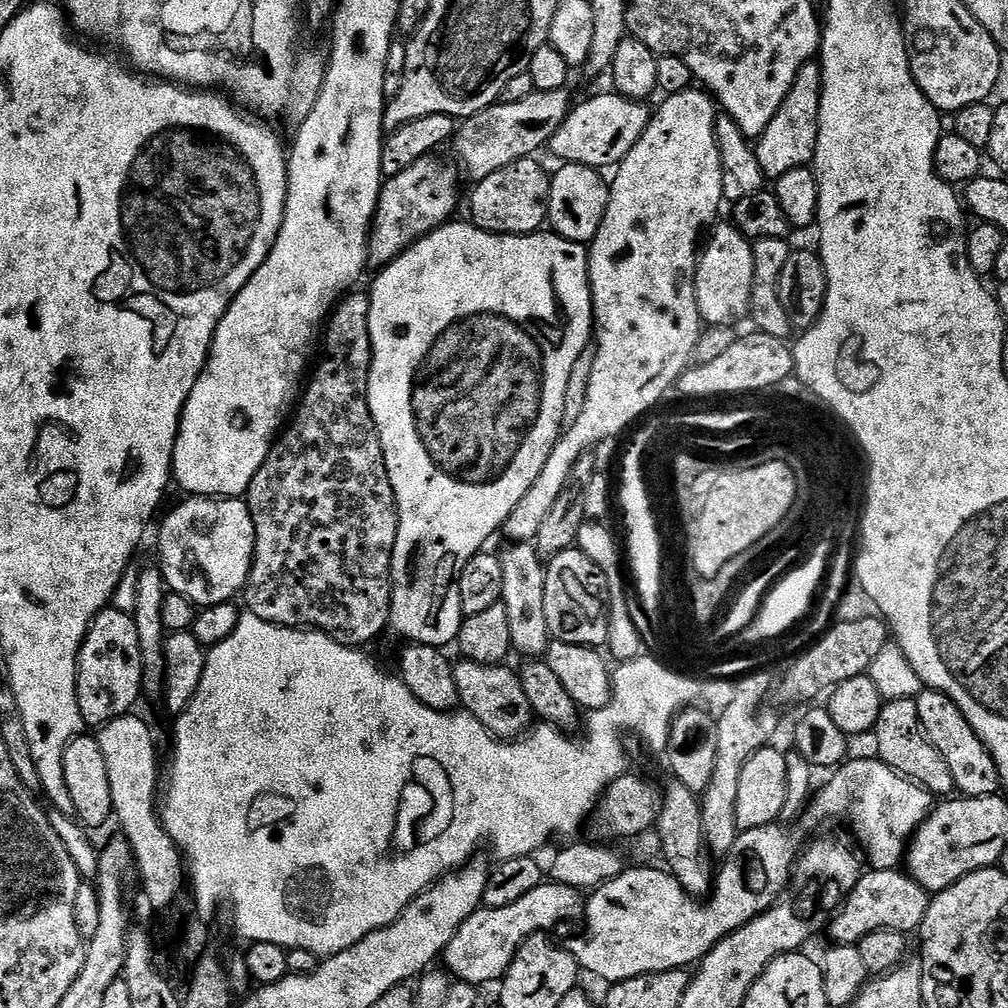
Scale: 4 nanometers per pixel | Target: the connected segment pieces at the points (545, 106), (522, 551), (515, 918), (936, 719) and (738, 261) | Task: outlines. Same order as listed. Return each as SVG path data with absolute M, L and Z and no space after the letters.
M559 88L549 92L532 90L529 93L529 96L521 95L520 100L513 104L491 104L486 110L467 117L459 125L454 137L457 156L455 159L466 176L468 171L472 182L486 179L490 174L502 170L502 166L510 166L510 162L535 157L536 148L542 147L543 144L545 147L558 130L558 126L562 126L570 111L567 91Z
M512 542L505 552L499 553L502 562L502 603L510 618L510 638L513 649L524 658L540 658L547 653L550 637L546 626L544 591L546 590L545 561L537 549L528 542Z
M545 882L530 890L530 894L518 898L518 902L513 902L511 906L481 907L480 911L470 914L470 918L462 922L458 934L454 934L450 946L446 946L442 957L443 967L455 979L464 980L467 984L483 986L491 980L499 981L526 938L551 933L555 924L575 914L580 904L576 896L579 896L577 889Z
M925 690L915 697L918 706L918 718L924 727L924 733L934 742L934 750L942 754L946 766L950 766L950 774L956 783L956 792L961 797L995 796L1001 791L1000 771L982 738L966 722L962 710L946 694Z
M719 224L711 229L712 241L703 245L696 261L696 305L705 325L732 326L735 325L735 320L742 319L747 314L748 307L751 304L753 307L754 304L756 271L752 253L753 241L743 236L735 224Z

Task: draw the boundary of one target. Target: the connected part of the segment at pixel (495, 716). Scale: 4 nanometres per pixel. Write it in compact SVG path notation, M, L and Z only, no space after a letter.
M461 659L454 667L454 683L458 686L458 698L460 708L469 712L491 735L497 738L520 738L525 735L526 730L531 729L534 724L534 713L530 702L526 702L526 694L522 690L522 682L515 671L512 672L508 666L493 666L490 664L479 664L473 660Z

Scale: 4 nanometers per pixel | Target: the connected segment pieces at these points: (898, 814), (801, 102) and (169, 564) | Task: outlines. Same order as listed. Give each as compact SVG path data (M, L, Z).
M849 758L831 773L824 785L815 789L802 813L808 828L816 828L823 820L848 820L847 827L860 845L867 863L877 872L896 870L905 863L912 836L934 807L934 797L921 784L906 779L878 758Z
M811 60L798 72L786 102L779 107L770 125L755 143L756 157L767 179L775 180L790 170L807 167L815 159L820 94L820 66L817 61Z
M184 498L160 528L160 561L165 585L194 605L227 604L248 585L256 535L247 503L240 498Z

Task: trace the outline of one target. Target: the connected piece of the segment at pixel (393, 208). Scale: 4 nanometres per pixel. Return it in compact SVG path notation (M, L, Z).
M435 155L423 156L402 174L383 181L376 203L376 217L368 234L368 264L379 270L396 260L411 244L449 223L460 204L460 176L457 165L443 164Z

